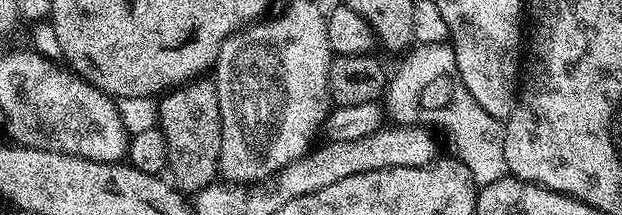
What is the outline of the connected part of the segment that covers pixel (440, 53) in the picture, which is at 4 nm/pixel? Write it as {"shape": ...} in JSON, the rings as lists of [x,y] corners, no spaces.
{"shape":[[[449,43],[415,44],[401,61],[402,66],[392,73],[386,86],[385,116],[389,120],[391,117],[394,120],[391,122],[398,127],[439,129],[450,144],[449,152],[454,160],[464,163],[475,186],[496,183],[496,179],[507,176],[503,122],[492,119],[492,115],[472,99],[472,91],[464,87],[464,79],[460,79],[460,71],[456,67],[454,46]]]}

